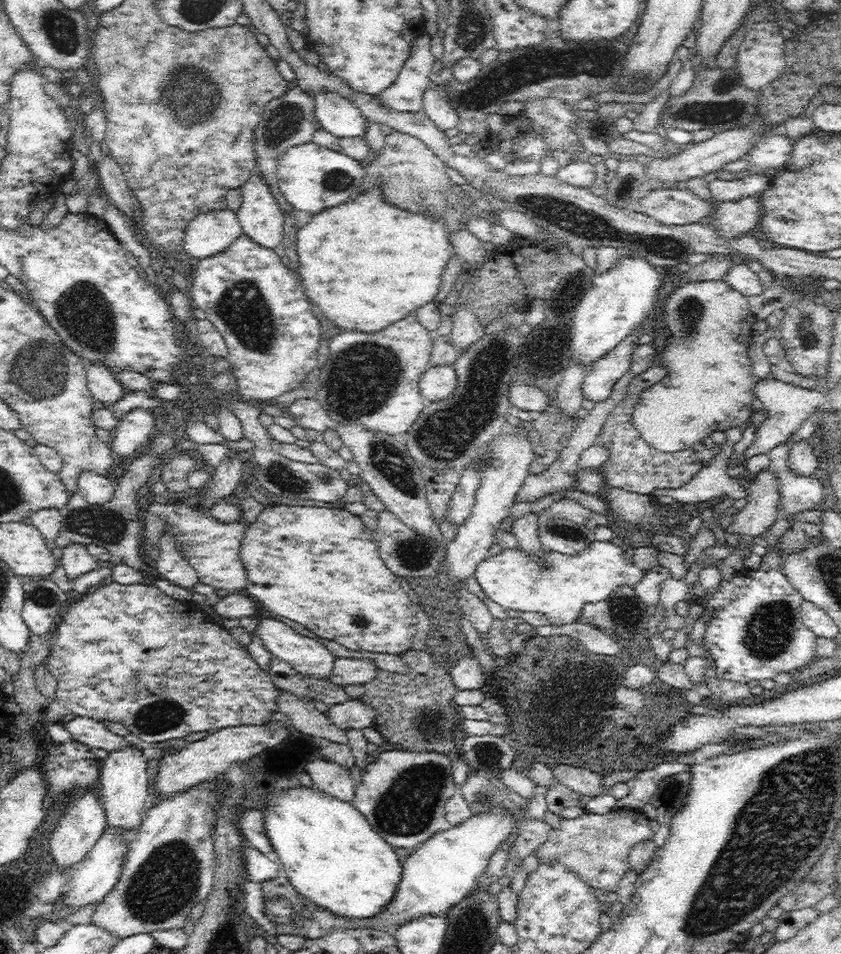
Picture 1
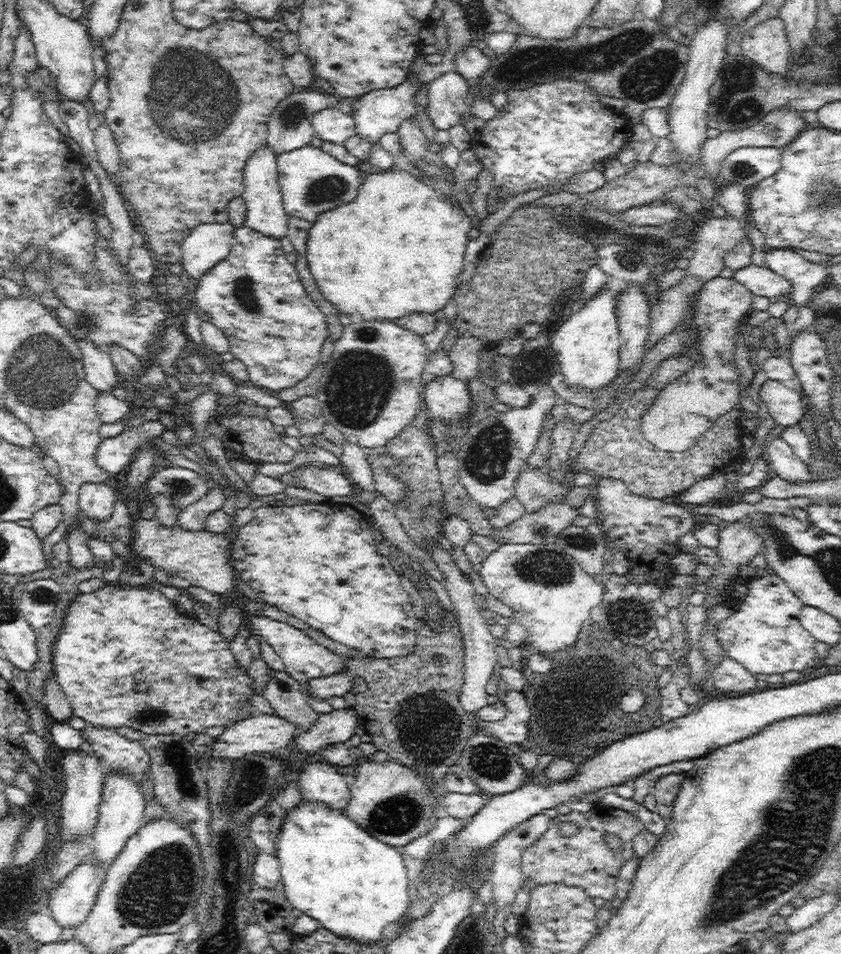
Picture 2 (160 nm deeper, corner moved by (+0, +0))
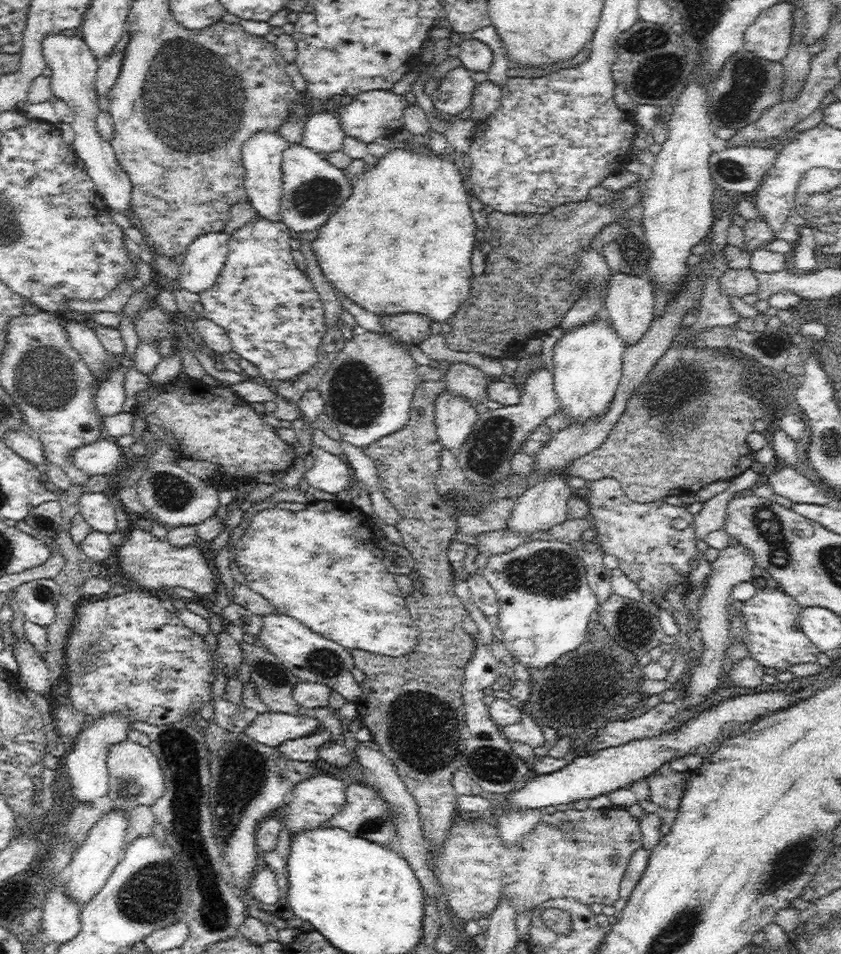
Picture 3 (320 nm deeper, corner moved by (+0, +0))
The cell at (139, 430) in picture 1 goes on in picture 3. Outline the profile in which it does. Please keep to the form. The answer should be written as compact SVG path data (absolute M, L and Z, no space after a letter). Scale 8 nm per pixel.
M99 438L96 442L81 446L71 452L74 466L89 476L108 475L120 462L120 445L112 438Z

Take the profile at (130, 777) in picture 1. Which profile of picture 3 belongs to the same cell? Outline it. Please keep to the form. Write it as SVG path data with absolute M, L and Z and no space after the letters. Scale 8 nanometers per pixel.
M114 810L108 811L102 815L99 822L90 830L86 840L77 848L71 858L70 880L65 882L66 895L70 899L80 903L80 905L88 905L92 898L101 892L101 888L106 884L108 876L112 874L112 870L119 863L122 852L127 846L126 832L128 832L128 820L120 813Z

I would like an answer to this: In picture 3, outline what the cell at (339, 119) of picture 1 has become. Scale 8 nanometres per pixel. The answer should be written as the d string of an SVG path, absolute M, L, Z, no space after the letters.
M313 112L305 122L300 143L318 154L328 154L341 150L344 137L344 129L335 112Z

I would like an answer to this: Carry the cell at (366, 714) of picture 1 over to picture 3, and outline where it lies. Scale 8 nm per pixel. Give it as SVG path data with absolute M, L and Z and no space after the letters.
M324 727L318 728L312 734L284 741L280 746L280 753L292 761L314 763L319 760L319 750L326 741L331 740L331 732Z

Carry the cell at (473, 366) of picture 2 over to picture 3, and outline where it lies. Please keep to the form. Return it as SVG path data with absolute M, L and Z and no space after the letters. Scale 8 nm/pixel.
M452 363L445 374L446 388L448 392L465 398L477 404L486 403L489 394L487 386L490 382L489 376L478 368L468 363Z

